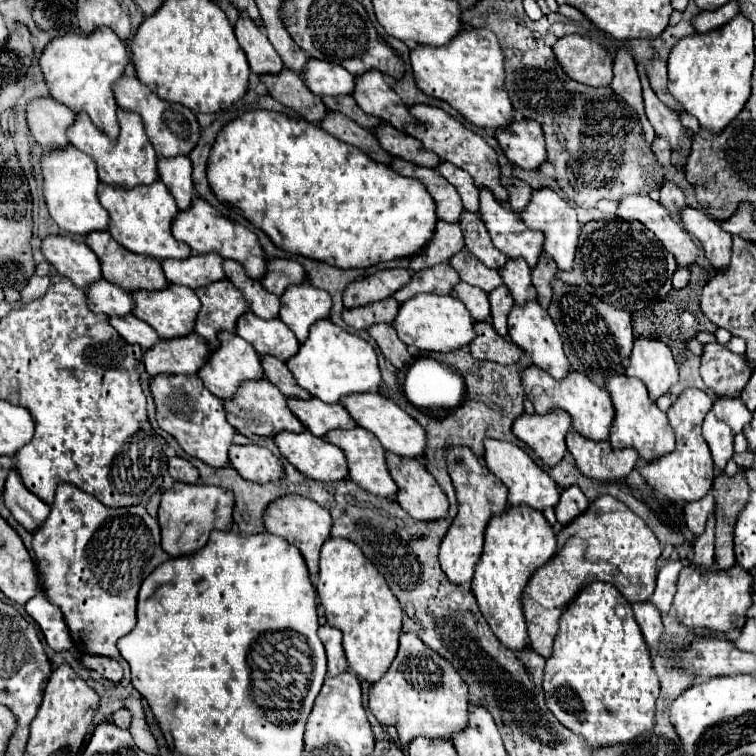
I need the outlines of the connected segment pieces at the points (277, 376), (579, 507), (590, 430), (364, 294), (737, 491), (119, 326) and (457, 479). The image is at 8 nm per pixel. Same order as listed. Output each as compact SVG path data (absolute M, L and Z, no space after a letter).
M268 355L268 357L262 357L260 361L262 361L262 369L264 369L266 379L268 379L270 383L274 383L274 385L284 393L284 397L312 399L310 393L304 391L304 389L296 383L296 379L294 379L294 375L290 373L290 369L286 367L286 363L282 363L280 359L270 357L270 355Z
M572 485L570 489L564 489L564 491L562 491L560 501L558 501L558 505L554 507L556 519L558 519L562 525L566 525L566 523L570 523L572 519L576 519L580 513L584 513L584 509L588 509L588 505L590 505L590 501L584 497L584 493L582 493L576 485Z
M532 365L522 371L522 385L524 385L526 397L532 401L538 415L546 415L552 409L564 409L572 417L572 427L576 433L580 433L592 441L606 441L610 437L610 425L616 415L612 399L606 389L598 387L596 383L586 379L584 375L578 375L576 371L572 371L562 381L556 381L546 371Z
M382 269L374 275L350 283L344 291L344 305L352 309L370 305L374 301L382 301L386 297L392 297L410 279L412 275L406 269Z
M740 469L738 475L728 477L720 475L714 479L712 493L716 497L716 551L714 551L714 565L716 569L730 569L736 565L734 559L734 523L738 513L744 509L750 487L744 479L744 471Z
M124 315L124 317L112 317L110 319L110 325L128 341L128 343L136 343L140 345L142 349L152 349L160 337L158 333L148 325L144 323L142 319L134 317L134 315Z
M454 447L448 451L448 473L454 481L456 497L458 497L458 515L452 521L442 545L440 545L440 567L454 585L470 583L474 577L474 569L482 555L484 529L488 521L496 515L502 515L508 507L508 489L502 481L498 481L468 447Z

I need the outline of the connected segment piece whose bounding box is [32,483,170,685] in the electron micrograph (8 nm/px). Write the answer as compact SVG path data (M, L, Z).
M60 483L48 519L34 531L32 549L44 577L44 591L62 609L74 647L120 661L124 667L120 685L130 685L130 669L116 643L136 627L136 597L144 577L170 559L160 547L158 521L142 505L110 509L78 487Z

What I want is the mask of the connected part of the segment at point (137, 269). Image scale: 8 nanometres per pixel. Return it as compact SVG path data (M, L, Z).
M96 231L94 235L86 237L88 247L98 255L100 265L102 265L102 277L114 285L118 285L120 289L134 293L138 289L166 289L168 281L166 275L162 271L162 263L158 259L152 257L144 257L144 255L134 255L128 249L124 249L122 245L118 245L112 235L108 231Z

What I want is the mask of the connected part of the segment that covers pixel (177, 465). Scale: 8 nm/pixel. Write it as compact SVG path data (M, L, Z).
M170 457L168 459L168 471L170 471L170 477L176 479L176 481L198 483L198 471L196 471L196 467L188 459Z

